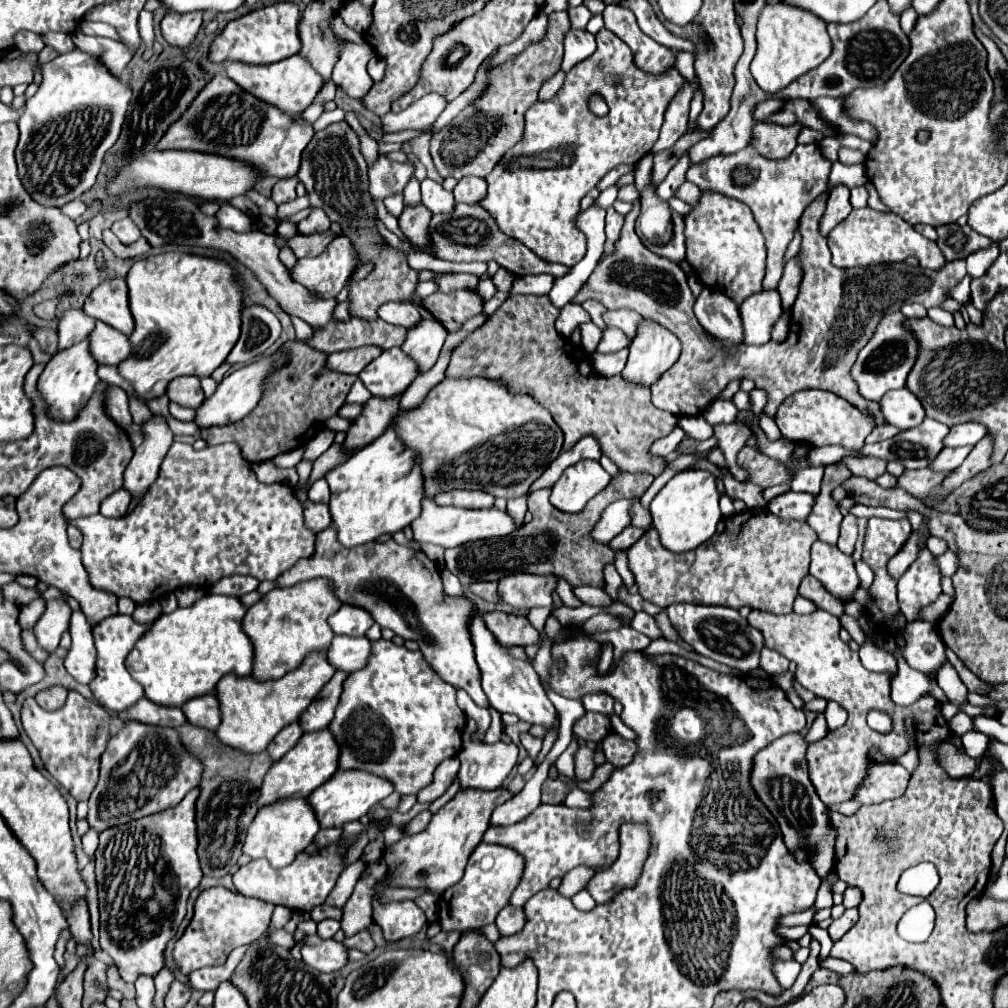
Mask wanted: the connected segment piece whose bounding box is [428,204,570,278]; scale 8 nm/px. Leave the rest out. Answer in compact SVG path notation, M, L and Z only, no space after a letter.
M456 204L452 214L438 214L432 216L430 222L430 234L432 234L432 248L428 250L436 258L442 260L452 260L452 262L498 262L502 268L512 272L514 276L524 276L524 274L552 274L556 278L564 276L570 272L568 266L564 264L552 264L536 256L530 248L520 244L518 240L506 236L500 228L498 222L482 208L482 206L470 206L470 204Z

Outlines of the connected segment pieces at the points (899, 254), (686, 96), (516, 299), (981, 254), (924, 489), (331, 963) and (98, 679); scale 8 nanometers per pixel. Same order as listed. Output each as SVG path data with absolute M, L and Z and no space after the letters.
M872 208L852 210L838 226L828 232L828 248L832 252L832 264L838 268L856 268L882 262L904 262L908 256L916 256L924 268L940 268L946 260L934 240L924 238L892 212L878 212Z
M684 80L684 86L672 98L672 102L670 102L670 106L666 110L662 132L660 132L660 138L656 142L656 148L652 148L652 152L670 148L686 132L688 112L690 112L690 100L692 100L692 96L694 96L696 90L698 90L698 84L696 82Z
M510 296L456 348L446 376L482 376L486 380L500 380L514 394L530 394L552 414L564 432L564 450L570 450L580 436L594 434L602 453L610 456L620 470L660 476L668 462L662 456L652 456L650 446L654 440L669 434L678 418L656 408L648 388L628 388L622 376L606 378L594 374L590 354L572 340L556 334L554 322L558 312L548 296Z
M992 242L988 248L980 248L972 256L968 256L966 262L968 262L968 274L970 274L970 278L982 276L988 270L988 266L992 264L992 260L996 260L998 252L1000 252L998 242Z
M929 468L908 470L898 478L898 486L910 492L916 498L926 498L942 480L946 477L945 473L934 472Z
M294 932L294 940L298 942L304 938L302 946L302 960L320 970L320 972L336 972L342 970L348 964L348 948L342 942L332 940L320 940L316 936L306 936L302 932Z
M114 614L104 618L102 622L98 622L92 628L94 634L94 644L96 644L96 676L90 682L90 690L94 694L94 698L108 710L114 712L122 712L126 708L130 708L138 698L144 696L144 690L138 682L132 680L132 676L128 674L124 660L128 656L128 652L132 650L132 646L136 644L136 640L146 632L148 628L142 628L140 624L136 624L132 620L132 616L126 614Z

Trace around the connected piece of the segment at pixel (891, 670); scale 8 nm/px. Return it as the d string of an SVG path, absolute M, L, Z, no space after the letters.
M866 634L868 642L860 648L860 660L862 664L868 668L868 670L874 670L874 672L888 672L890 676L896 676L898 672L898 664L896 664L896 658L884 650L878 650L874 646L874 640L876 636L874 634Z

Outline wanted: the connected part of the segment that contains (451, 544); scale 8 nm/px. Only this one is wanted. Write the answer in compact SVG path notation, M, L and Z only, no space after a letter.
M430 498L422 500L422 514L410 524L410 528L414 532L414 540L438 542L438 546L442 546L442 548L456 548L460 544L474 542L474 540L506 536L512 530L516 530L508 512L502 512L496 506L488 508L488 510L468 510L468 508L456 508L456 506L438 506Z

